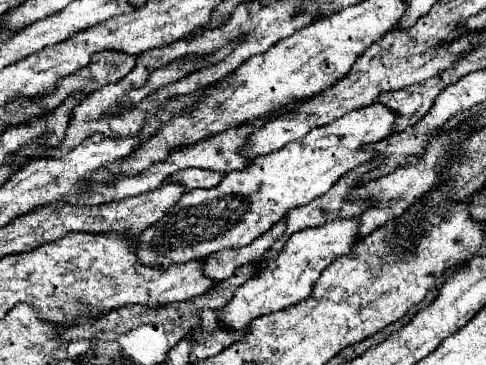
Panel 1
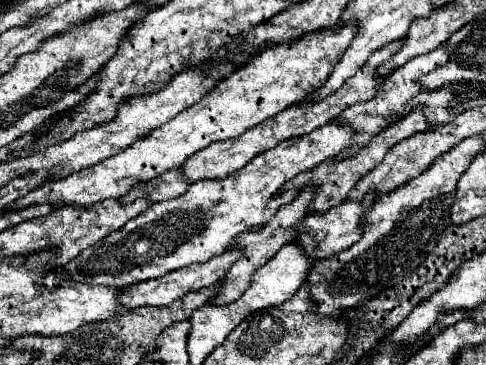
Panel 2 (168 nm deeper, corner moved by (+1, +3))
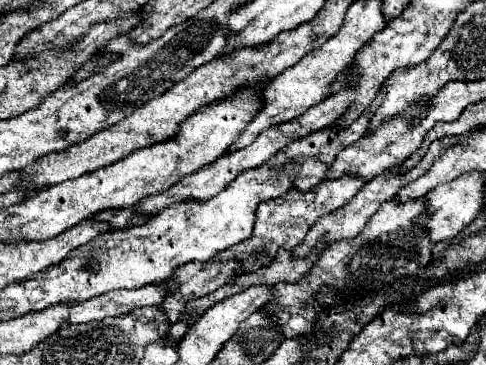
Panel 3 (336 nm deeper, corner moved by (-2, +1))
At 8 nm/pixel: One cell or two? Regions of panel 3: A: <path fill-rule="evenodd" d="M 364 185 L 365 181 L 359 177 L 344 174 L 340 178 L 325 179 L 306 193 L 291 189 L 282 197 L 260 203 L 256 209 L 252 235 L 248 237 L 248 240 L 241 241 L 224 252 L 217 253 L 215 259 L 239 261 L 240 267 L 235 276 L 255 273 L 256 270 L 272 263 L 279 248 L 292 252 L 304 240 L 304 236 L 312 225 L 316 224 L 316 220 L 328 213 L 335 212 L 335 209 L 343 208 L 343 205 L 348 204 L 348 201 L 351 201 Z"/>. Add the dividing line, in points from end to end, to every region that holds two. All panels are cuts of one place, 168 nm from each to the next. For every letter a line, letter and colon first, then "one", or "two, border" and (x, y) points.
A: one

